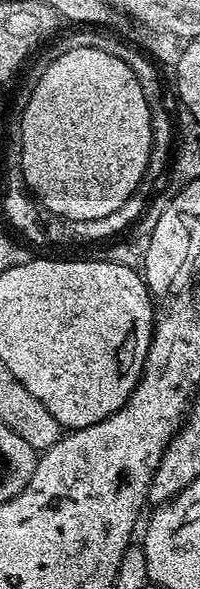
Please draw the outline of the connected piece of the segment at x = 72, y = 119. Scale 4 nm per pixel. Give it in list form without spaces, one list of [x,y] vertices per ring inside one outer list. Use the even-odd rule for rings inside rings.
[[[87,48],[56,56],[51,66],[43,70],[43,78],[19,115],[22,128],[19,155],[25,186],[46,213],[62,220],[104,218],[119,210],[144,180],[153,145],[151,110],[139,78],[115,54]]]

